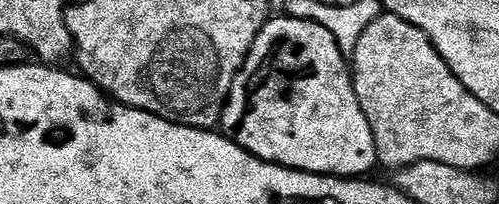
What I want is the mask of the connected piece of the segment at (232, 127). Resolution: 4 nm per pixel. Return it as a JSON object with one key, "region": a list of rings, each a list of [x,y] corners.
{"region":[[[288,16],[272,17],[261,28],[261,32],[257,36],[237,80],[233,80],[233,88],[227,97],[227,107],[223,110],[221,130],[242,150],[247,150],[253,156],[278,166],[288,166],[290,170],[303,170],[306,174],[326,174],[336,178],[358,179],[360,176],[370,175],[367,173],[373,168],[376,169],[379,160],[373,140],[373,128],[369,128],[369,120],[365,120],[365,112],[361,112],[361,104],[357,100],[352,67],[341,48],[338,47],[338,42],[333,38],[332,33],[323,28],[321,24],[311,22],[309,19],[297,19]]]}

